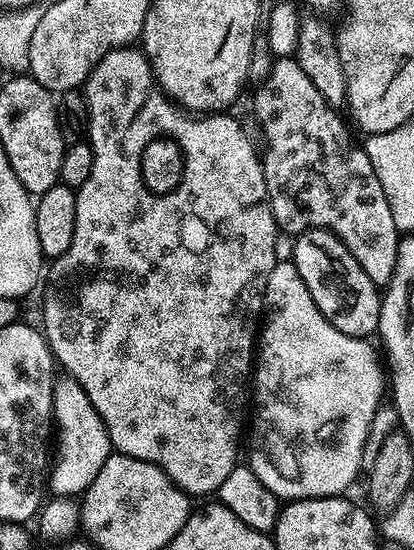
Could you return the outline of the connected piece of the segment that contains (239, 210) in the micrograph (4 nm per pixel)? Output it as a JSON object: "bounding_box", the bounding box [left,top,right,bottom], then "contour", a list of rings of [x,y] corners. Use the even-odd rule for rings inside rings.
{"bounding_box":[43,45,279,496],"contour":[[[132,45],[120,46],[117,50],[107,52],[99,64],[89,73],[85,81],[83,93],[85,103],[89,109],[89,132],[87,141],[93,147],[93,155],[97,160],[97,170],[91,168],[91,176],[87,176],[87,184],[83,184],[76,191],[77,203],[75,204],[75,237],[71,240],[71,248],[63,256],[52,259],[50,268],[47,270],[45,286],[45,326],[43,333],[45,341],[49,343],[49,351],[53,353],[56,365],[61,366],[66,375],[78,382],[87,392],[87,400],[95,404],[95,412],[103,420],[107,428],[110,447],[116,453],[126,454],[135,460],[143,460],[155,464],[181,490],[190,496],[196,494],[216,495],[217,489],[231,476],[231,472],[239,464],[237,449],[242,449],[241,425],[246,425],[245,401],[251,398],[251,375],[255,370],[255,347],[259,342],[259,323],[266,309],[265,289],[267,288],[267,276],[271,276],[271,268],[279,261],[277,254],[277,238],[279,231],[277,221],[271,212],[269,193],[267,192],[267,180],[265,179],[265,167],[262,159],[253,151],[253,142],[245,135],[245,130],[237,122],[229,122],[228,113],[209,112],[204,116],[194,116],[186,112],[182,107],[174,104],[169,95],[157,84],[153,76],[153,67],[148,58],[140,49]],[[109,114],[113,114],[113,126],[105,126],[109,122]],[[163,128],[183,140],[185,150],[188,150],[189,162],[185,165],[188,177],[185,185],[176,191],[181,208],[181,218],[169,218],[167,232],[149,232],[149,234],[129,234],[125,232],[121,224],[121,212],[123,212],[123,174],[129,176],[129,180],[140,180],[140,160],[133,162],[133,156],[140,158],[143,150],[151,145],[159,136]]]}

